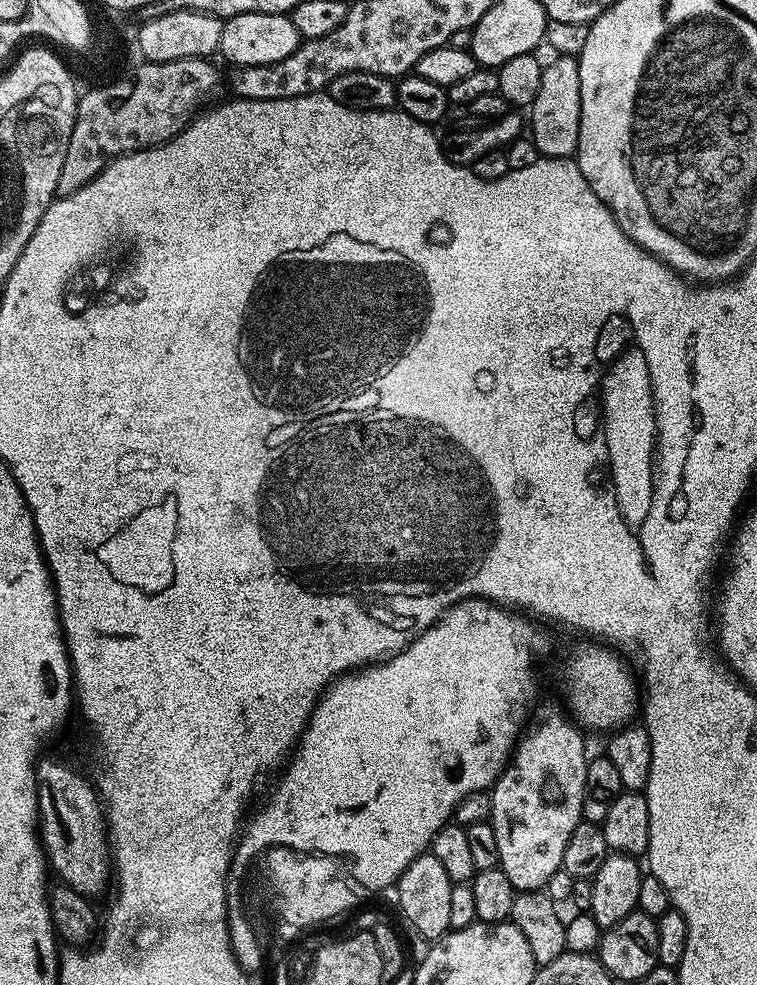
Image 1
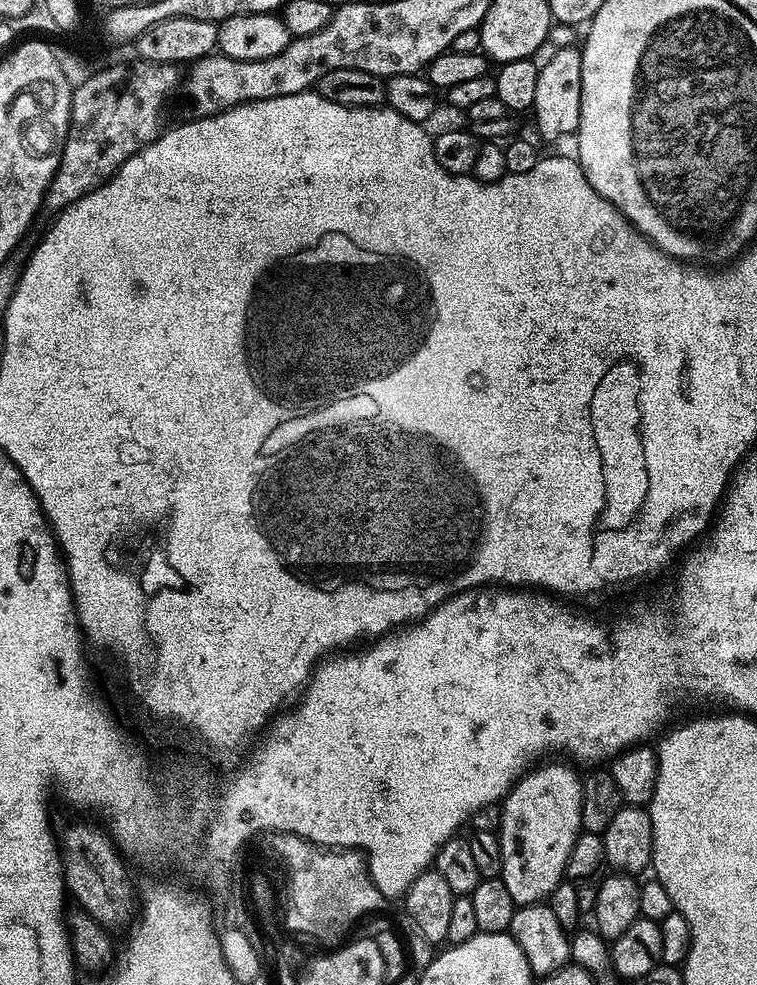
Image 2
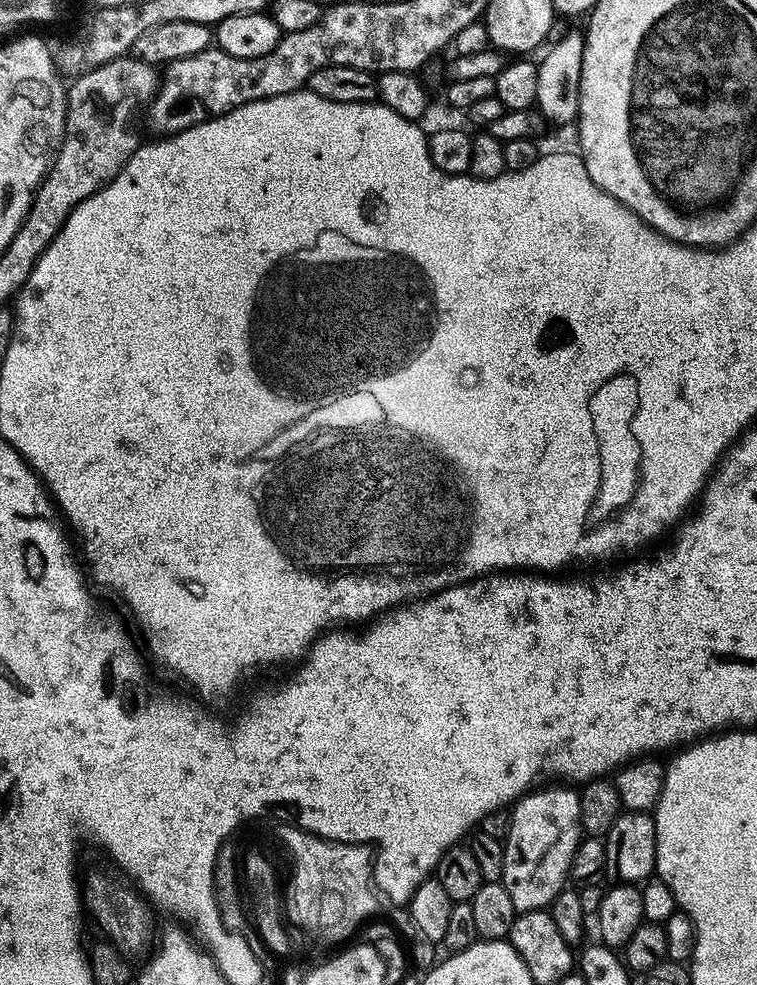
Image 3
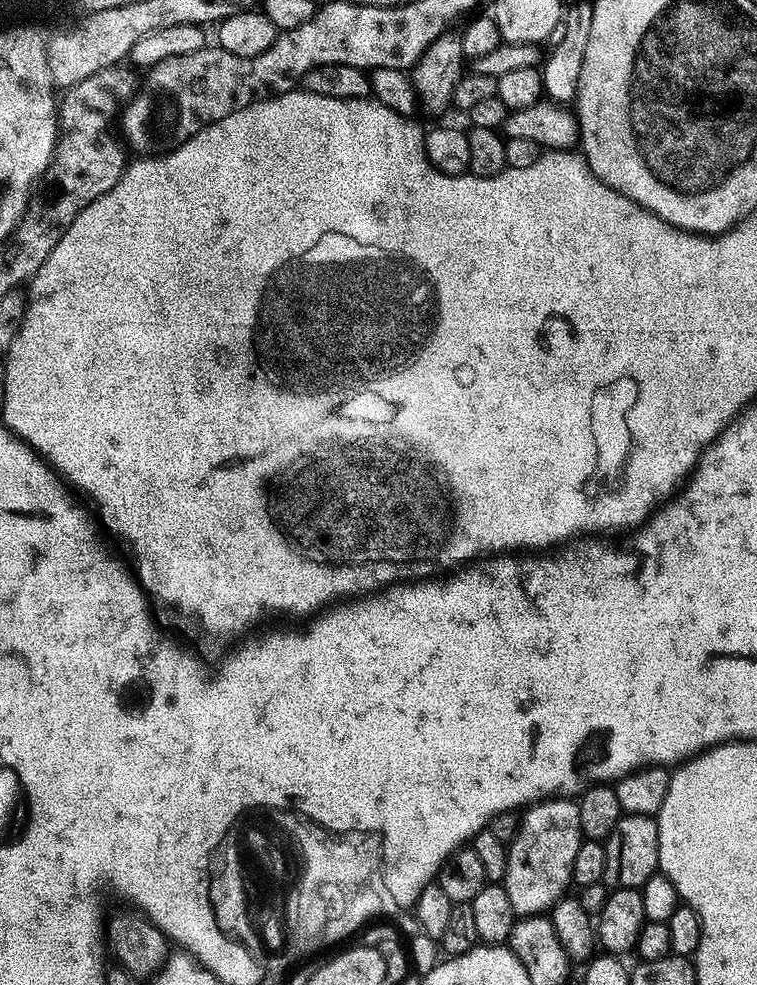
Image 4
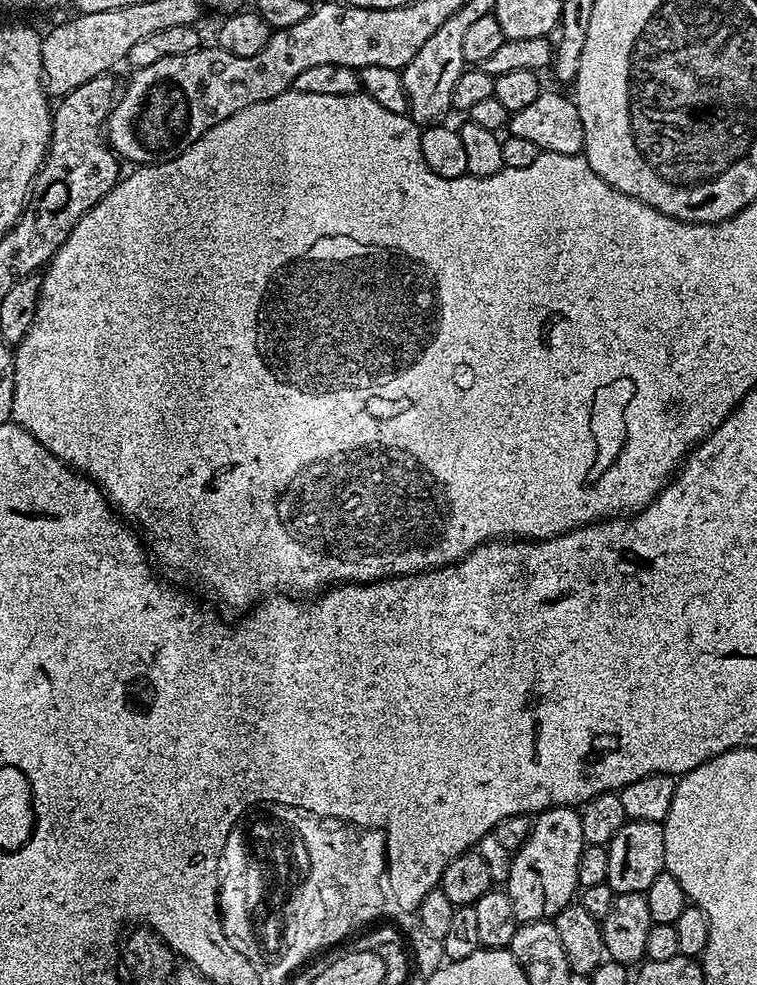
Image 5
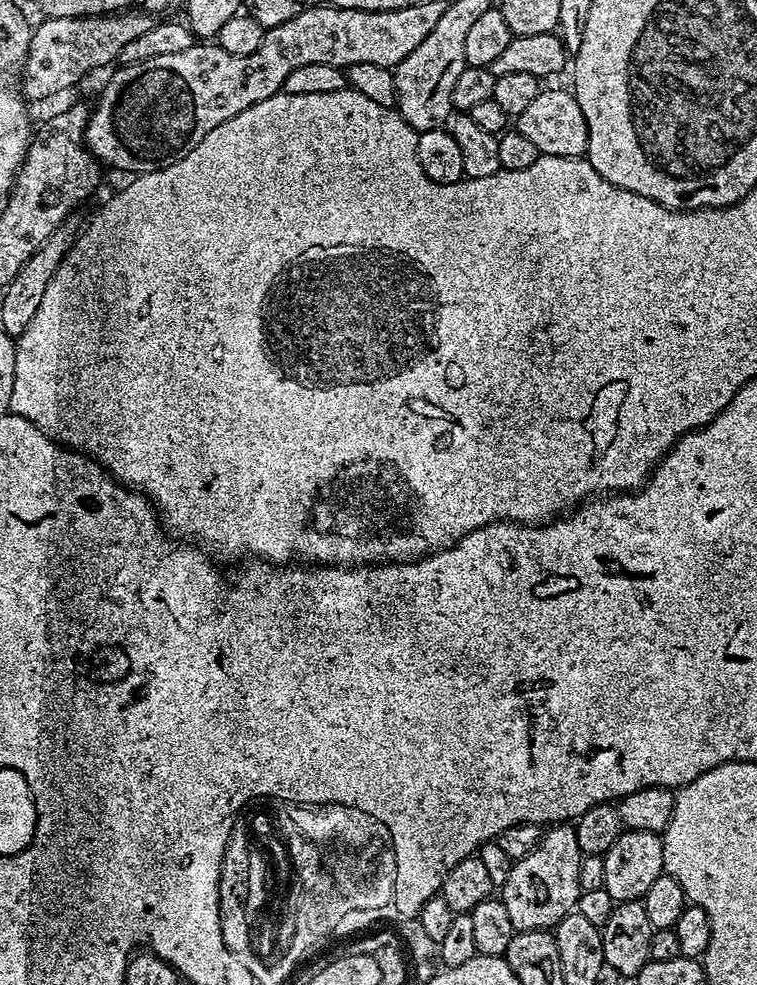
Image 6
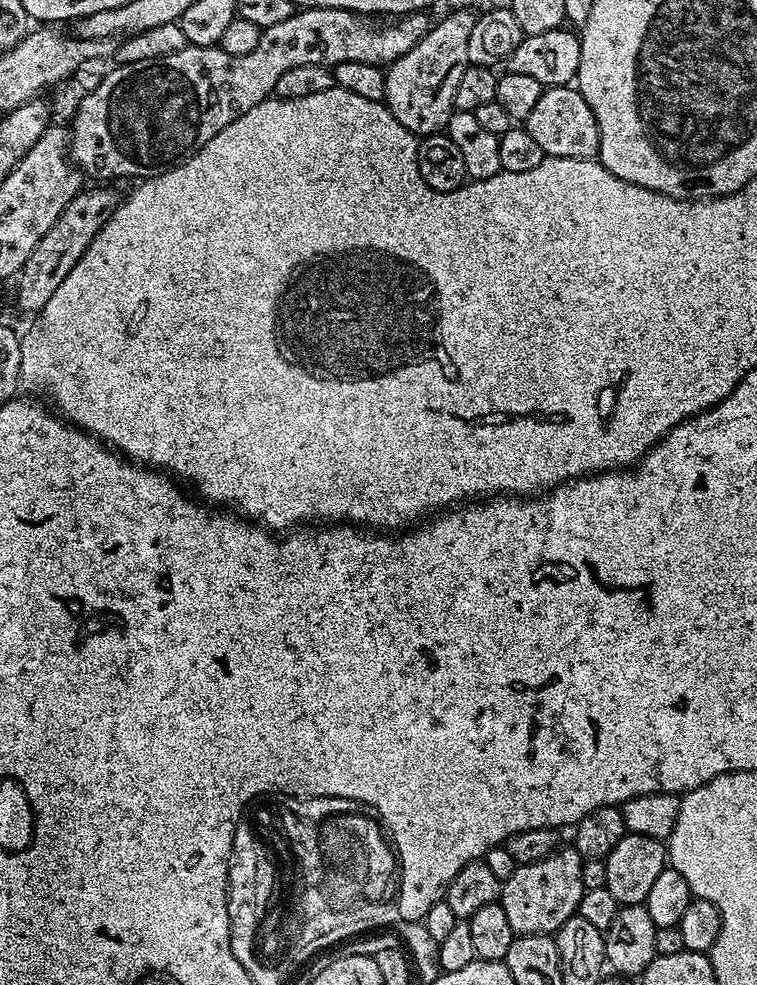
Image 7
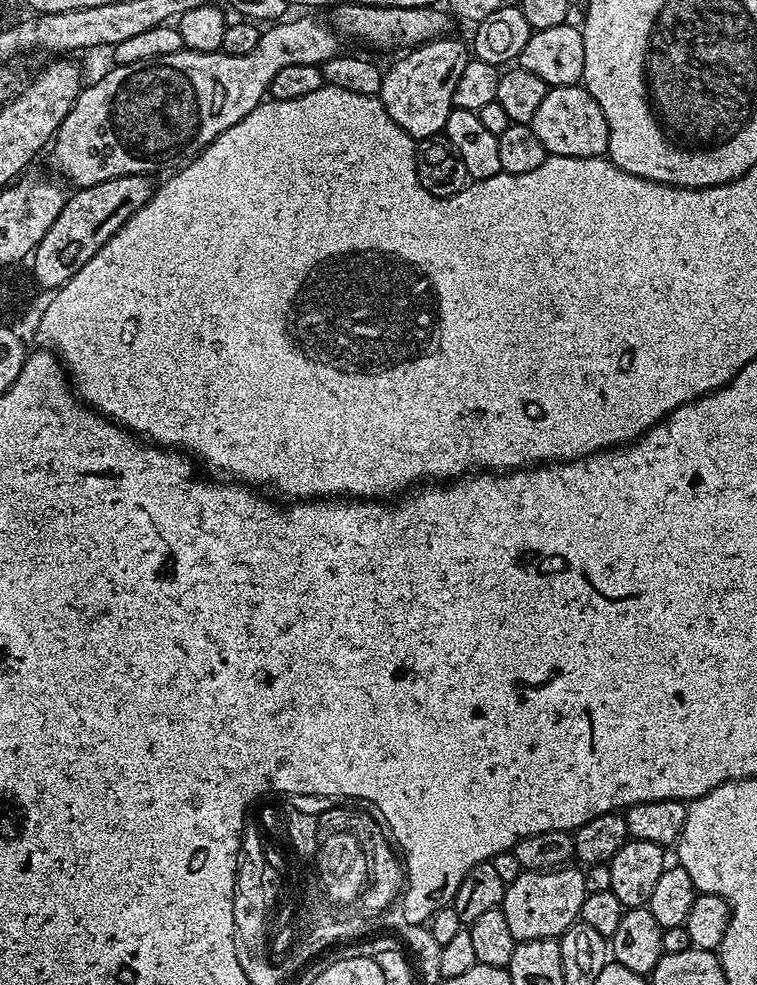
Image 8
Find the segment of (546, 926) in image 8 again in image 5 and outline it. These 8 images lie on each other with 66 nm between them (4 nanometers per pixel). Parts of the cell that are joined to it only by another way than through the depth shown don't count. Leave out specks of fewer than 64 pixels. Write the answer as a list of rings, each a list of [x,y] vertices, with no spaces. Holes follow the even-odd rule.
[[[575,807],[547,808],[532,820],[532,832],[528,840],[513,855],[510,878],[506,885],[517,921],[552,920],[565,906],[573,903],[578,892],[578,858],[582,858],[584,846],[580,813]]]

